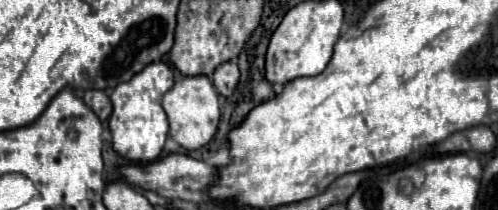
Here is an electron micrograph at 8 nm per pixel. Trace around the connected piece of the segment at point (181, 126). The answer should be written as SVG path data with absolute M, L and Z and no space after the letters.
M207 75L181 77L179 81L175 81L175 85L163 97L163 109L171 125L169 135L185 149L201 149L203 145L207 145L213 139L219 117L221 117L219 95Z

